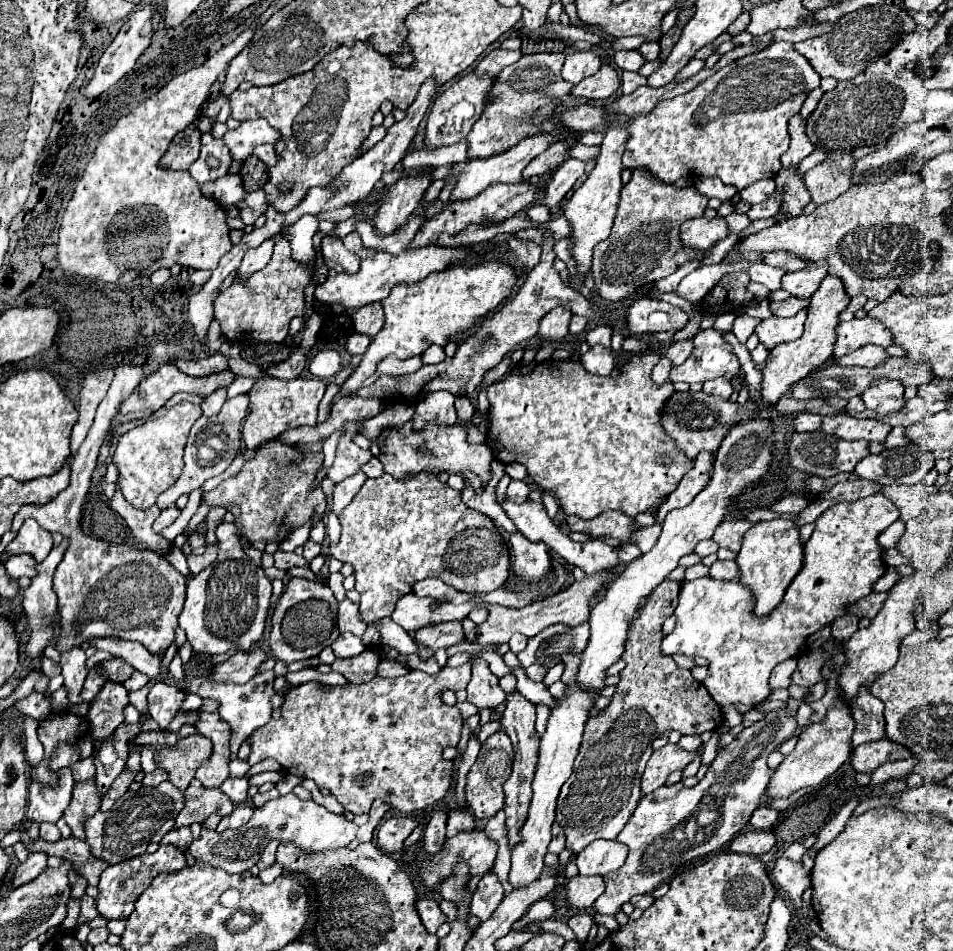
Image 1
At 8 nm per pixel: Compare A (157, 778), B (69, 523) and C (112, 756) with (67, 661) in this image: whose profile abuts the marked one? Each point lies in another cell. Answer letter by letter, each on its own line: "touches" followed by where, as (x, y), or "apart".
A: apart
B: touches (70, 647)
C: apart

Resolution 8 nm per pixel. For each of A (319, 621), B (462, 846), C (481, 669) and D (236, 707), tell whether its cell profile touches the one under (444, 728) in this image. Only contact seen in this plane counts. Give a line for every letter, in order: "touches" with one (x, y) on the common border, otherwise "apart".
A: apart
B: apart
C: touches (470, 674)
D: touches (259, 728)

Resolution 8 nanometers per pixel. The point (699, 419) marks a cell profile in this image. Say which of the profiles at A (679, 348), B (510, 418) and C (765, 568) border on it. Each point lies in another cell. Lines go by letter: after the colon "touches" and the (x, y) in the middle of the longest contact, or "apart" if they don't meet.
A: apart
B: touches (669, 435)
C: apart

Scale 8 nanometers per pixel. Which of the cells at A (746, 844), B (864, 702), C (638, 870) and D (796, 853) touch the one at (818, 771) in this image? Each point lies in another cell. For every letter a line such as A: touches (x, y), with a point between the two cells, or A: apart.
A: apart
B: touches (852, 722)
C: touches (766, 787)
D: apart

